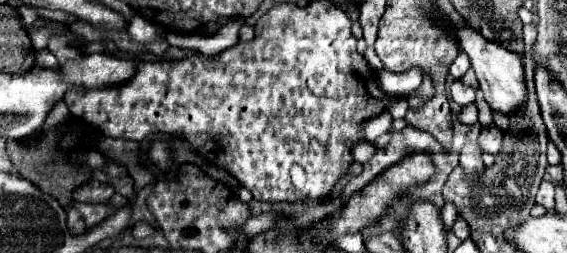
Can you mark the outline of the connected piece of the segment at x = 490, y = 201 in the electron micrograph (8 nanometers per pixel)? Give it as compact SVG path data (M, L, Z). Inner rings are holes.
M525 24L523 26L523 40L525 40L525 56L523 56L523 64L525 64L525 80L527 80L527 88L529 88L529 102L525 104L523 114L519 114L515 120L511 120L511 132L521 132L521 134L529 134L535 136L537 140L533 140L531 144L519 144L523 140L517 140L517 144L505 144L503 150L497 154L497 160L491 168L485 170L485 174L481 176L467 176L461 166L457 166L445 186L443 186L443 198L445 202L455 204L457 212L467 220L469 228L471 228L471 236L503 236L503 228L511 228L511 224L519 224L519 220L527 220L527 216L531 216L531 208L535 206L535 194L537 188L543 180L545 168L547 168L547 158L545 158L545 150L547 150L547 128L541 120L541 112L539 112L539 104L535 98L535 86L533 86L533 72L535 72L535 64L531 58L531 46L535 44L537 38L537 26L535 24Z

